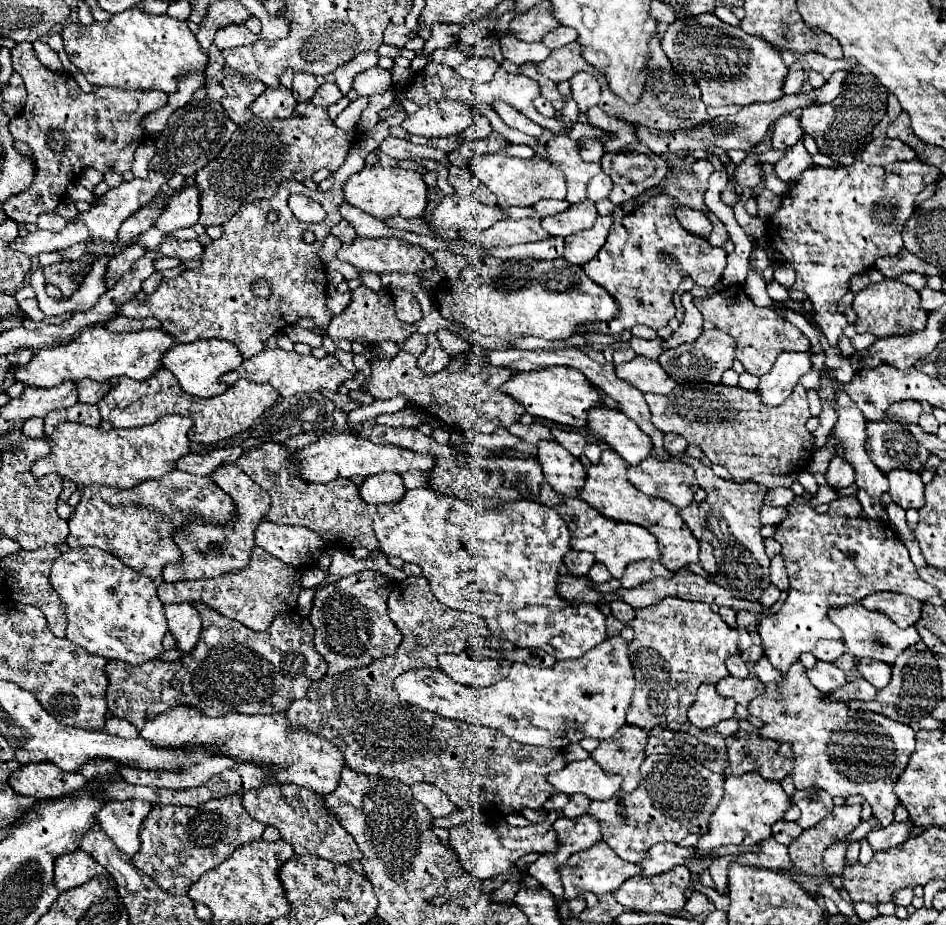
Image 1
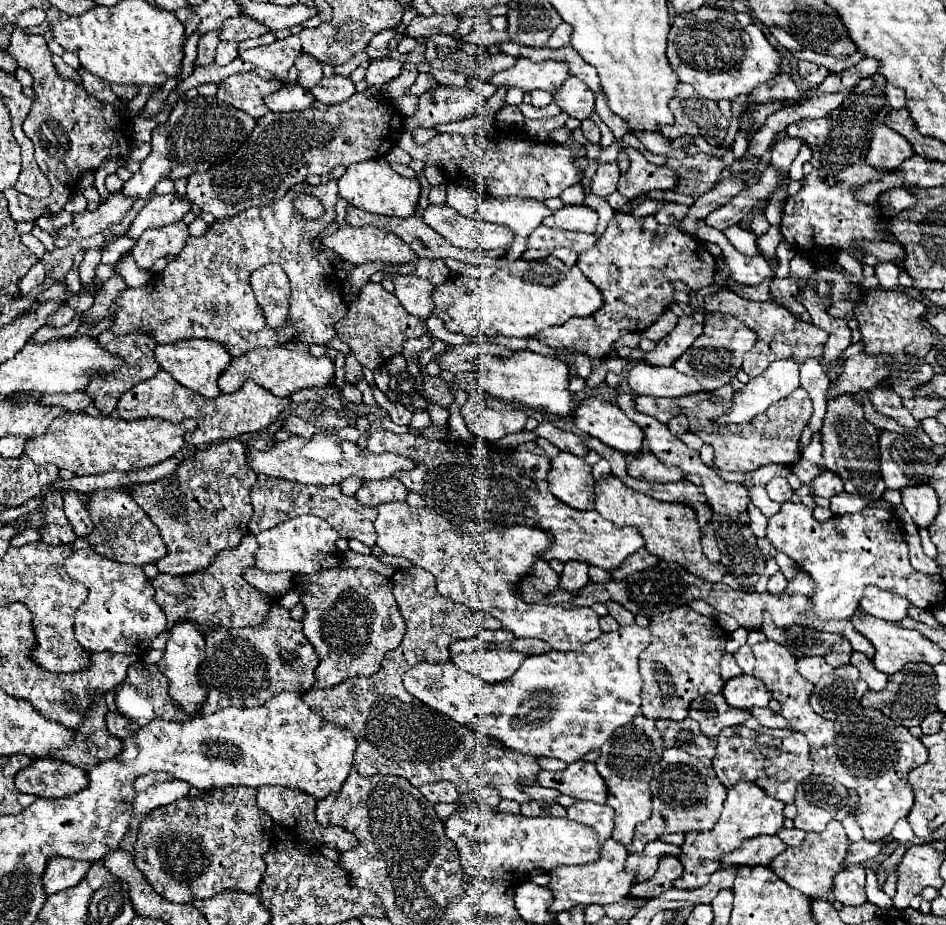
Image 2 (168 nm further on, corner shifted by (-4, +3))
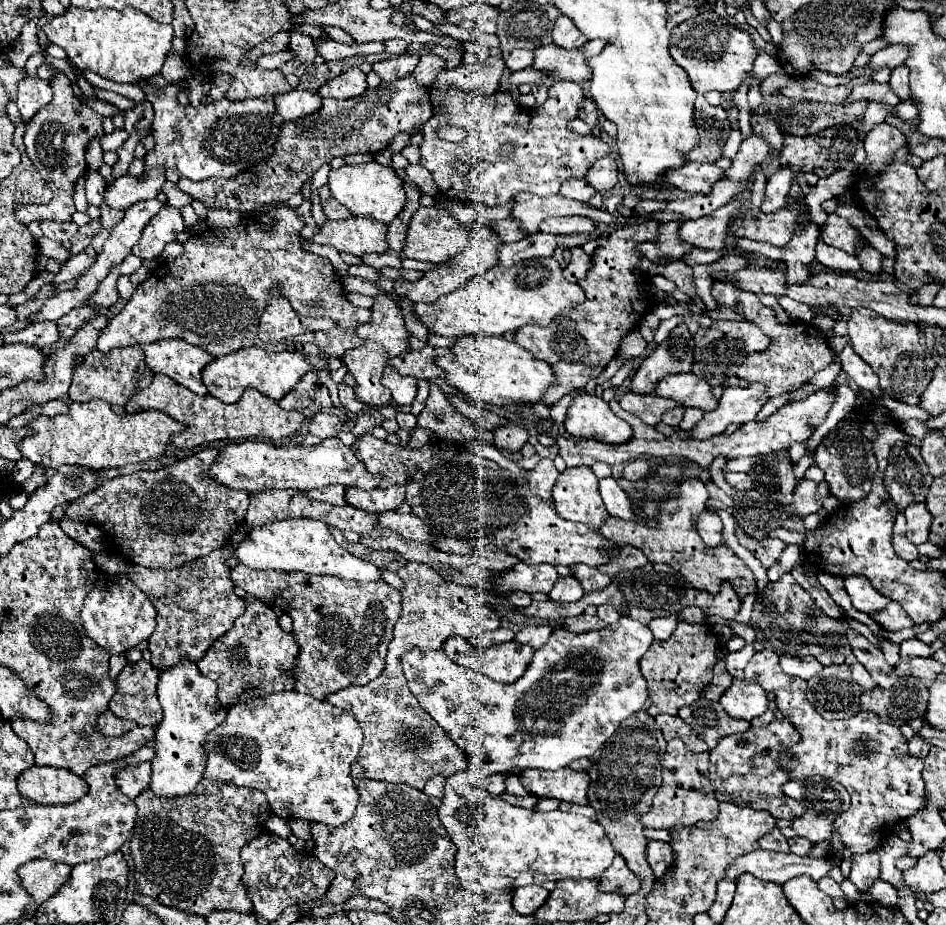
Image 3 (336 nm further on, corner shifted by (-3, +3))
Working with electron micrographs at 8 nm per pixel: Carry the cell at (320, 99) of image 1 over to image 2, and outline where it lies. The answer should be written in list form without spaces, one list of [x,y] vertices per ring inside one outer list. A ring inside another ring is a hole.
[[[330,76],[330,78],[322,78],[318,86],[314,86],[310,90],[314,94],[314,98],[318,102],[324,102],[324,104],[338,104],[338,102],[344,102],[348,100],[356,90],[354,90],[354,84],[350,82],[350,78],[342,78],[342,76]]]

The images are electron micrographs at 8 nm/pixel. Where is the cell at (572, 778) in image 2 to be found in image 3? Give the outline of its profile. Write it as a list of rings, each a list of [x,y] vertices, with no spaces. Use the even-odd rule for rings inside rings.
[[[571,768],[551,770],[523,770],[519,774],[525,790],[537,798],[555,798],[571,804],[587,804],[589,776]]]

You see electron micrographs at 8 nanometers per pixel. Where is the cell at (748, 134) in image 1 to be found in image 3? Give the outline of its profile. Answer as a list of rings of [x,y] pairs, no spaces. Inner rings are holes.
[[[887,46],[887,48],[883,48],[883,50],[879,50],[879,52],[875,52],[875,54],[871,56],[869,66],[871,66],[873,70],[877,70],[877,68],[881,68],[881,66],[897,68],[899,64],[905,62],[905,58],[907,58],[907,46]]]

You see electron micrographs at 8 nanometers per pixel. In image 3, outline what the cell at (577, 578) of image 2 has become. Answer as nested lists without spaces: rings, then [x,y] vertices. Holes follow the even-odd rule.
[[[569,576],[569,578],[561,578],[547,596],[549,596],[551,602],[571,604],[571,602],[577,602],[583,596],[583,588],[573,576]]]

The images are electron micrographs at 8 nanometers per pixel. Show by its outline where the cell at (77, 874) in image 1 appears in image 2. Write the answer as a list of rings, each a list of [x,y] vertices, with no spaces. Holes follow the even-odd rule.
[[[54,856],[42,876],[46,894],[56,894],[76,886],[84,878],[84,874],[88,874],[88,866],[92,866],[90,860],[70,860],[64,856]]]

